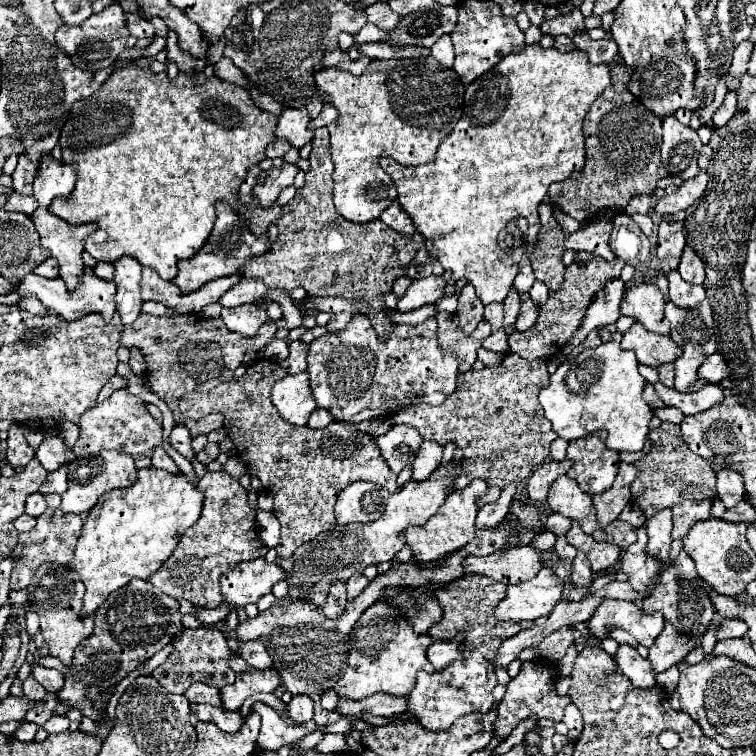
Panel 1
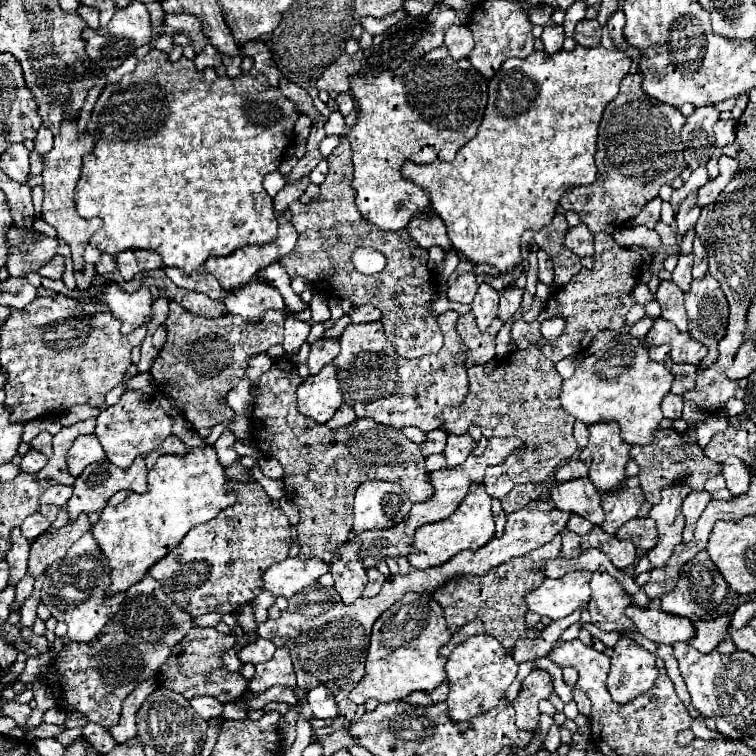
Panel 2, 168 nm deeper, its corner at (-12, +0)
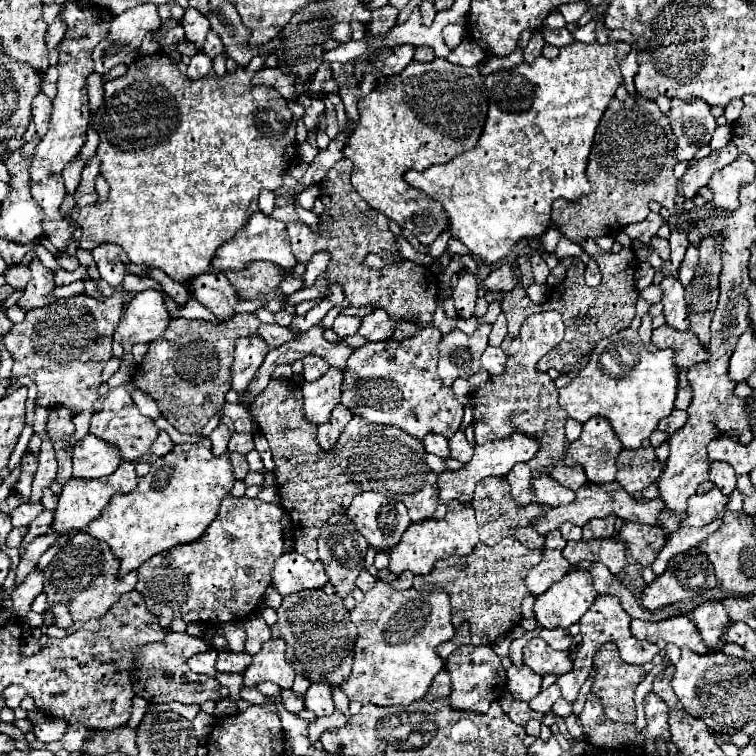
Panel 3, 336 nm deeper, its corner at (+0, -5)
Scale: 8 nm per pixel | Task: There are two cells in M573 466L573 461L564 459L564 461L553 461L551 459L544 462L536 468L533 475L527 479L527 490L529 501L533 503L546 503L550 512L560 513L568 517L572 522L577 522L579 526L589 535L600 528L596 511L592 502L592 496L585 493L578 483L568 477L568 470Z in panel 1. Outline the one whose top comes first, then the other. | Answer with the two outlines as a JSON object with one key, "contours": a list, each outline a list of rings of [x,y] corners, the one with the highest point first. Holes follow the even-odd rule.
{"contours":[[[[567,458],[564,461],[549,459],[536,468],[533,475],[527,479],[527,496],[529,497],[529,501],[533,503],[545,503],[548,489],[552,486],[552,483],[556,479],[566,475],[572,466],[573,461]]],[[[568,474],[552,483],[545,503],[550,512],[560,513],[572,522],[577,522],[589,535],[593,535],[594,531],[600,528],[592,496],[585,493]]]]}

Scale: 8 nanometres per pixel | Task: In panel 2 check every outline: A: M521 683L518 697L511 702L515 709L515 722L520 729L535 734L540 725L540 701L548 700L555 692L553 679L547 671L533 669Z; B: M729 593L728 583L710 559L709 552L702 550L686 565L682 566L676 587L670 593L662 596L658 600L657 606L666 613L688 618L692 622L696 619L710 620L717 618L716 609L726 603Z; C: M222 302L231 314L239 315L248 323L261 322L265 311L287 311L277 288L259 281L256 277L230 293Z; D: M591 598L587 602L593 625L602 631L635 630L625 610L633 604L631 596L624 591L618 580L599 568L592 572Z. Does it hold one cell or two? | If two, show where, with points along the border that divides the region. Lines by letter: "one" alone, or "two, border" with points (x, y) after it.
A: one
B: one
C: one
D: one

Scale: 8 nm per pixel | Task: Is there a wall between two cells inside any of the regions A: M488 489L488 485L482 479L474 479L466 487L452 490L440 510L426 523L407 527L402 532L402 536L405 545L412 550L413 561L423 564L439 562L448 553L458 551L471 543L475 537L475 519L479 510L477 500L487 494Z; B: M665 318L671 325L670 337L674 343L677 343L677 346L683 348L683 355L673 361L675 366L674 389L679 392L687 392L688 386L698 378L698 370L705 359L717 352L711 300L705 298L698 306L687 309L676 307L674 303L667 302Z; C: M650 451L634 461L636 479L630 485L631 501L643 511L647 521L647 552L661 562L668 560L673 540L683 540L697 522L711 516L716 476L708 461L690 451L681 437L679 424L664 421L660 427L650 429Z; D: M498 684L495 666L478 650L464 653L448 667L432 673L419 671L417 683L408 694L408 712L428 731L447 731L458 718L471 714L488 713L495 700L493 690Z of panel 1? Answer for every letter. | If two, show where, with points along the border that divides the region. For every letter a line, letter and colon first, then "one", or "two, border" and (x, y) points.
A: one
B: one
C: two, border (647, 518), (662, 508), (668, 507), (672, 512), (671, 536), (673, 539)
D: one

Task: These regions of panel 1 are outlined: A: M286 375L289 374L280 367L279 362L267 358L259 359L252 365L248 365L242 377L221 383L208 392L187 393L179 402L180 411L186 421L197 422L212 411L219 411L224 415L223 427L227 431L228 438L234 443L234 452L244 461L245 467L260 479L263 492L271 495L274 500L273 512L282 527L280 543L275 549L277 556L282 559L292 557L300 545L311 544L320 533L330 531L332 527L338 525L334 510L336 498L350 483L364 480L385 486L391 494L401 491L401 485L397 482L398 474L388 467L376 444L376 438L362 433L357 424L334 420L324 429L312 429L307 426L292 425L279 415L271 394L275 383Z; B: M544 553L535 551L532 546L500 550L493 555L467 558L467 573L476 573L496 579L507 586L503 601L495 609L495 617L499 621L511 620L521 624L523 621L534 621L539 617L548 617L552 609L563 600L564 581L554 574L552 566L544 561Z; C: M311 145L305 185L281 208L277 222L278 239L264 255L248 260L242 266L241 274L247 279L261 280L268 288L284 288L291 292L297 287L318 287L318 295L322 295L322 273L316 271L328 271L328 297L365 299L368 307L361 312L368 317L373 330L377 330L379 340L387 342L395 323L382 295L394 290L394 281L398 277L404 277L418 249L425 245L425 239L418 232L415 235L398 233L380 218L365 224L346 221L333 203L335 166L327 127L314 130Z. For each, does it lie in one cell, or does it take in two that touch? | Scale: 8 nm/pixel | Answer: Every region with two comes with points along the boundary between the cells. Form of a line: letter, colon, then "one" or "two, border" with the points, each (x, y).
A: one
B: two, border (548, 565), (545, 565), (531, 578), (507, 586)
C: one

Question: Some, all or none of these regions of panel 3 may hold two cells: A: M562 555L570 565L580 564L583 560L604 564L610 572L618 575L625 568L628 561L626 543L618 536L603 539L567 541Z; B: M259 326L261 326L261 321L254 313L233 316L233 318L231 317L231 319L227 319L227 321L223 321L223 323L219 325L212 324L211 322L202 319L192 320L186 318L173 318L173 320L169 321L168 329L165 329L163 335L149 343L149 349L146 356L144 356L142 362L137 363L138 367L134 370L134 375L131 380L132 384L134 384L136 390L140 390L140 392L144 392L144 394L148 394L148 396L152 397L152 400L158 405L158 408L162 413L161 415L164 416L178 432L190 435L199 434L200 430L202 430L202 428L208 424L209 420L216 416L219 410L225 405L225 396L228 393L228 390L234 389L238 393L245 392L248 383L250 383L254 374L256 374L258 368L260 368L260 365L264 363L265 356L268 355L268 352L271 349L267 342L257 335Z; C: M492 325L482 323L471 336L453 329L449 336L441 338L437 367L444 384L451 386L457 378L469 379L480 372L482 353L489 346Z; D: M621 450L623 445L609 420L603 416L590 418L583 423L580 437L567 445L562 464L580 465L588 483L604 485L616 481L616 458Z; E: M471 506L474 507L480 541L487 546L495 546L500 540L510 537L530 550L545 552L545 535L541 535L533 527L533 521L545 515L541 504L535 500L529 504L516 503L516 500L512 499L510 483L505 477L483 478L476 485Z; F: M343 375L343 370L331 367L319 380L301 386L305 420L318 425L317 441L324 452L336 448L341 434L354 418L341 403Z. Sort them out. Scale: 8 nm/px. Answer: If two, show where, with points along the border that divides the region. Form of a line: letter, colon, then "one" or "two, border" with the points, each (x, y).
A: one
B: two, border (256, 335), (243, 336), (234, 344), (230, 368), (232, 388)
C: one
D: one
E: one
F: two, border (340, 403), (331, 411), (328, 419), (318, 425)

